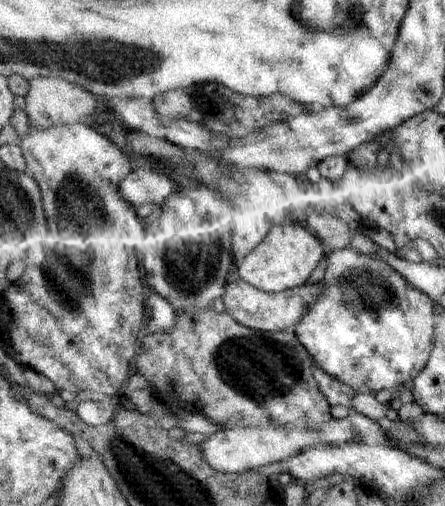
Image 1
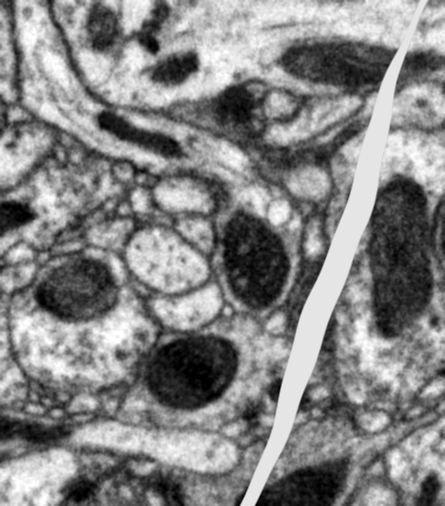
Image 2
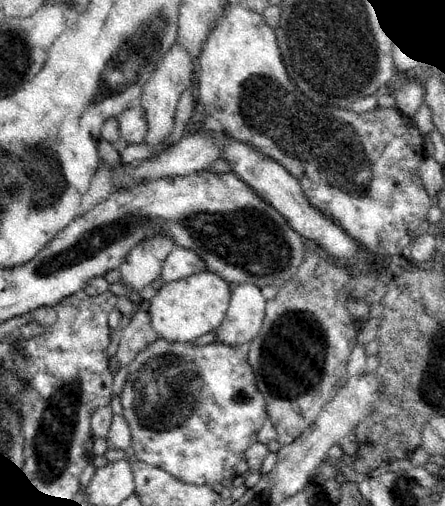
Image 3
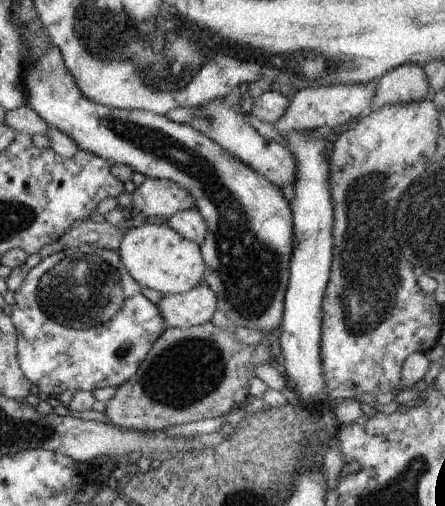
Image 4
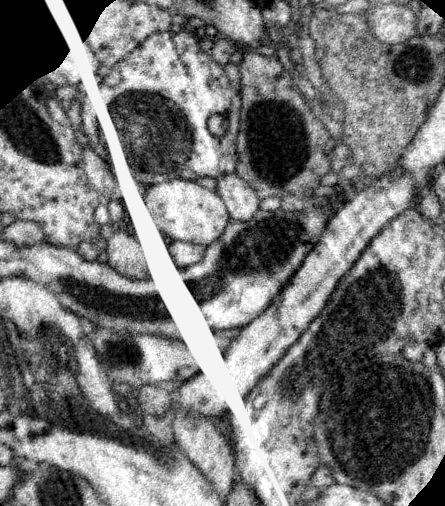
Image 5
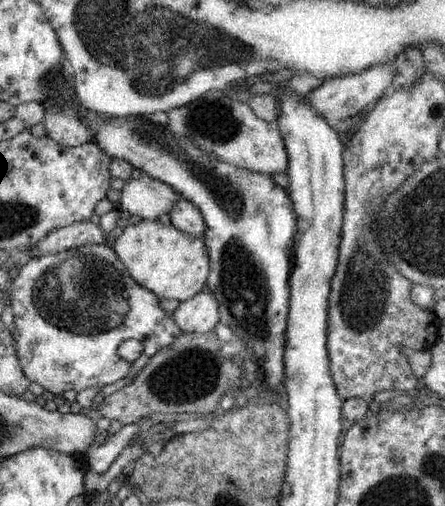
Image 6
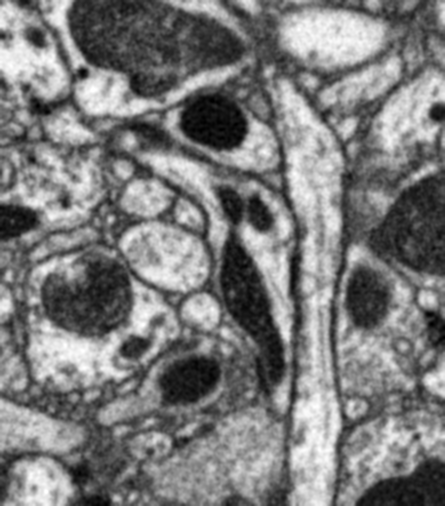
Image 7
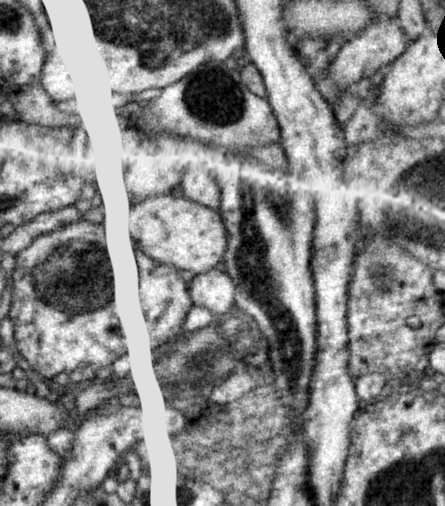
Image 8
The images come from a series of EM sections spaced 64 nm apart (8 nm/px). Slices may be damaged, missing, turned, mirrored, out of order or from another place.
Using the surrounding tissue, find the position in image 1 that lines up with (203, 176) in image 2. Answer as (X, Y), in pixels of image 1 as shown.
(253, 174)

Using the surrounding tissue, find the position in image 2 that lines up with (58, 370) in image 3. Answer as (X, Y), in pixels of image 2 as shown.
(36, 193)

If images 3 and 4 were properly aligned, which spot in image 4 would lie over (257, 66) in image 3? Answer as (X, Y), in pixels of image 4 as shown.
(393, 169)

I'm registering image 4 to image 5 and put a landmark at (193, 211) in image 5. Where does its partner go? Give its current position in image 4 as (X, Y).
(167, 262)

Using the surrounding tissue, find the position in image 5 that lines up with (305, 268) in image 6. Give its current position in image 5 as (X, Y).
(303, 287)

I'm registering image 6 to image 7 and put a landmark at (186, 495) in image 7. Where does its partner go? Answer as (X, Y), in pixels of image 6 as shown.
(180, 487)

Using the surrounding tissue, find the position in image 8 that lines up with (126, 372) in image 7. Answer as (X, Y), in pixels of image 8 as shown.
(113, 354)

